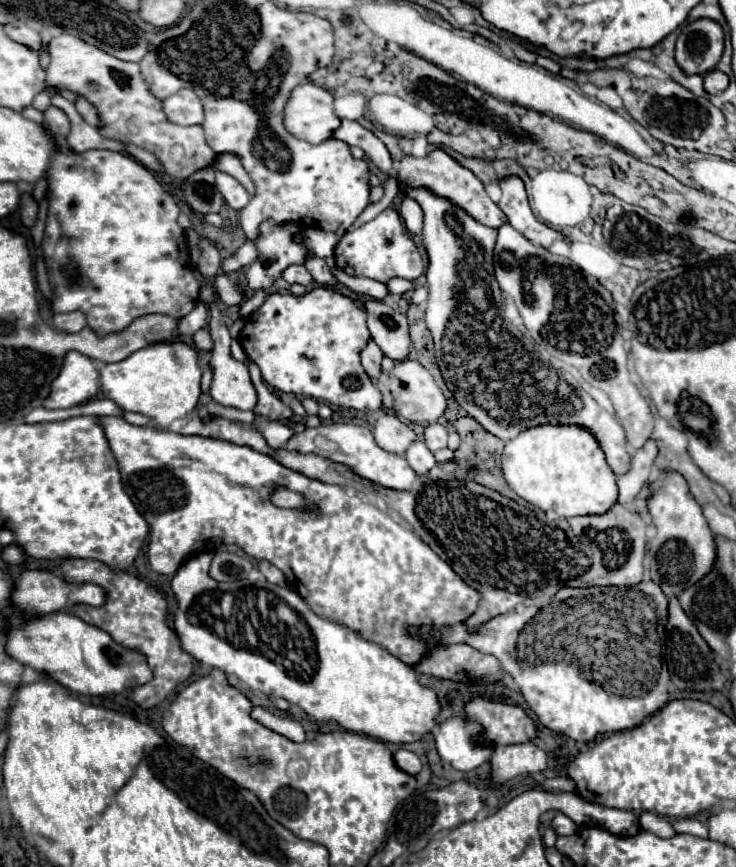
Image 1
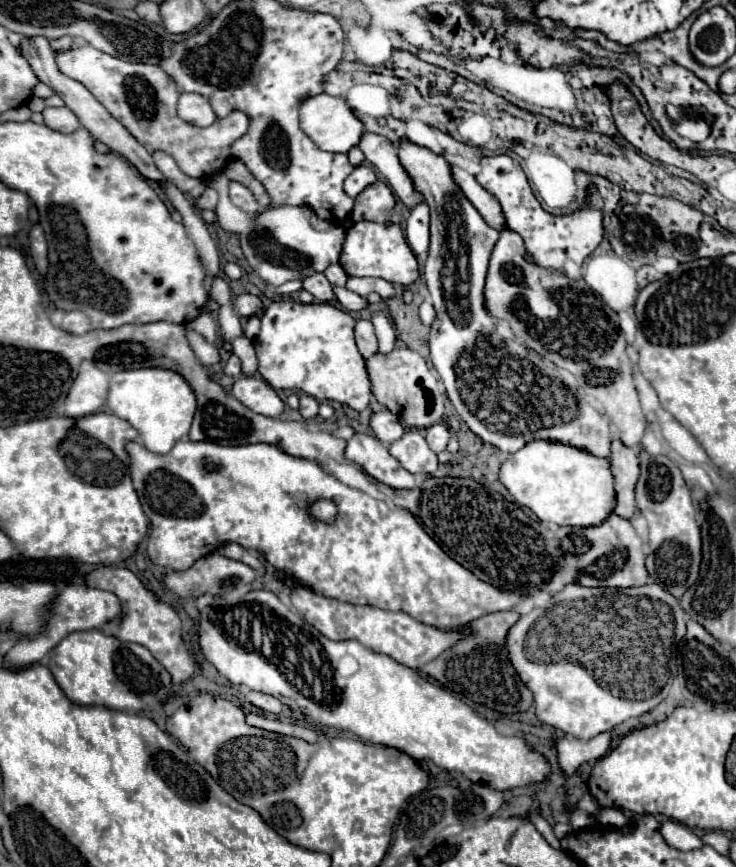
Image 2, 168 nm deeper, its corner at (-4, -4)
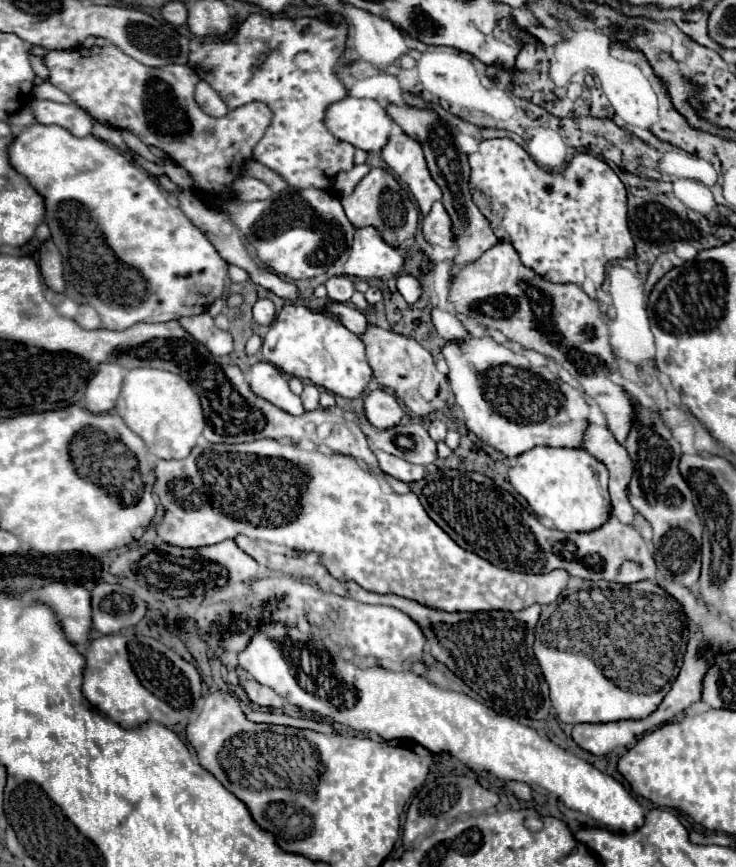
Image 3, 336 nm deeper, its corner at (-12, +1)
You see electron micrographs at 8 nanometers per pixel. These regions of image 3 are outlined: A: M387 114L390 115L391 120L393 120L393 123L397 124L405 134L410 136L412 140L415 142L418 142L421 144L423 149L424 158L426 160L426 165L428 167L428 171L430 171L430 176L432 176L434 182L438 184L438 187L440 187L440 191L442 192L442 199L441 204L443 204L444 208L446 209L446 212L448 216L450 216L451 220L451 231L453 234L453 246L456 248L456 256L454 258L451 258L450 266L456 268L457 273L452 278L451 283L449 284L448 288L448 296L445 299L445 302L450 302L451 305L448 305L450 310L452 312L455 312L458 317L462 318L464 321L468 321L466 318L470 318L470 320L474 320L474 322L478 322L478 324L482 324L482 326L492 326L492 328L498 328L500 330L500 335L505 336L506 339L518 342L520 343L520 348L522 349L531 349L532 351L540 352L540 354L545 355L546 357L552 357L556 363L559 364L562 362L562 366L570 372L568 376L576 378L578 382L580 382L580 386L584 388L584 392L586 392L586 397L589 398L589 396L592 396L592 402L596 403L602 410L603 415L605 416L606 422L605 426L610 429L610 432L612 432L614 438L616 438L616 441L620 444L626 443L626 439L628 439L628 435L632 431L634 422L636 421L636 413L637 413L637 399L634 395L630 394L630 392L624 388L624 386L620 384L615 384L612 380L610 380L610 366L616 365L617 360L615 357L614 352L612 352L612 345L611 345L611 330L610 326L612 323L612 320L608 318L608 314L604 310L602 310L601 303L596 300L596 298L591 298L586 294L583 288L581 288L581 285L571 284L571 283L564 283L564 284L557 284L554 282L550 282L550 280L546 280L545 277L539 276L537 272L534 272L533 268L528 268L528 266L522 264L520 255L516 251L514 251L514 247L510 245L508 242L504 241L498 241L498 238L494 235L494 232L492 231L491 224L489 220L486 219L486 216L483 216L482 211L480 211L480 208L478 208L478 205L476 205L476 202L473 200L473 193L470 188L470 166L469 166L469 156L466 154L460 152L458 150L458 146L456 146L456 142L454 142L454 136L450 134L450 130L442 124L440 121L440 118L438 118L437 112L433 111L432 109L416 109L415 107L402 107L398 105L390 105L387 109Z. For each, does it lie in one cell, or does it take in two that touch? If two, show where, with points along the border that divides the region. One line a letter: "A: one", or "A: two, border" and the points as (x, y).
A: two, border (499, 241), (484, 251), (473, 262), (456, 268)

